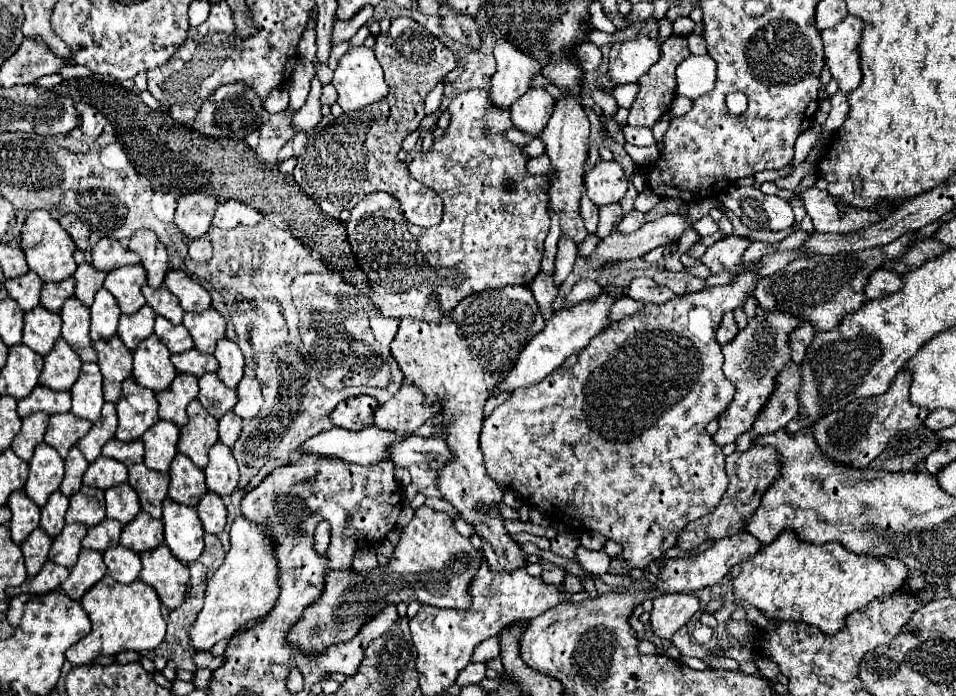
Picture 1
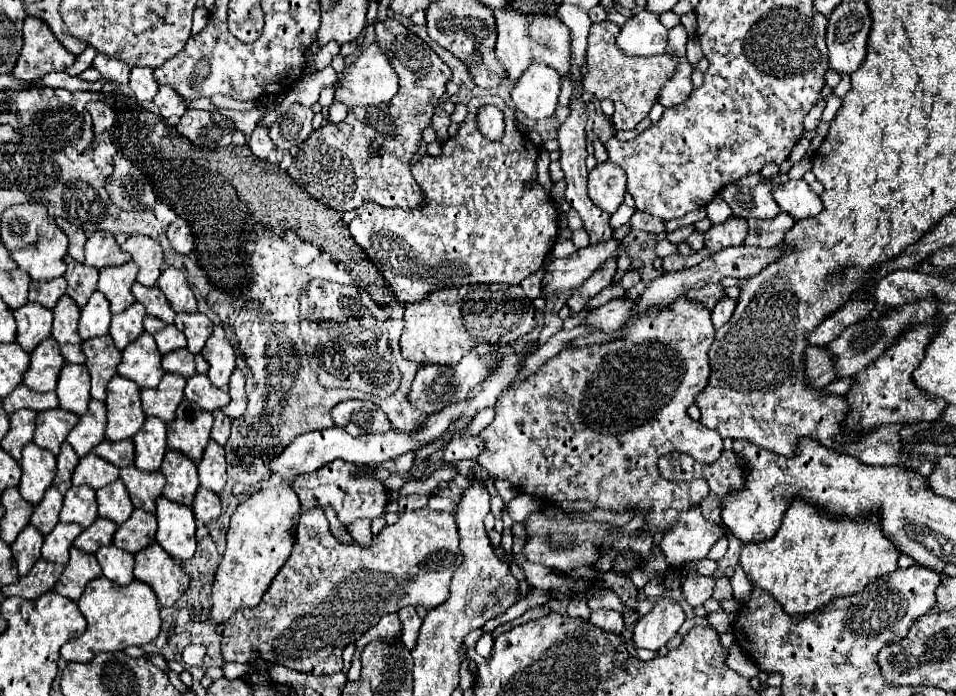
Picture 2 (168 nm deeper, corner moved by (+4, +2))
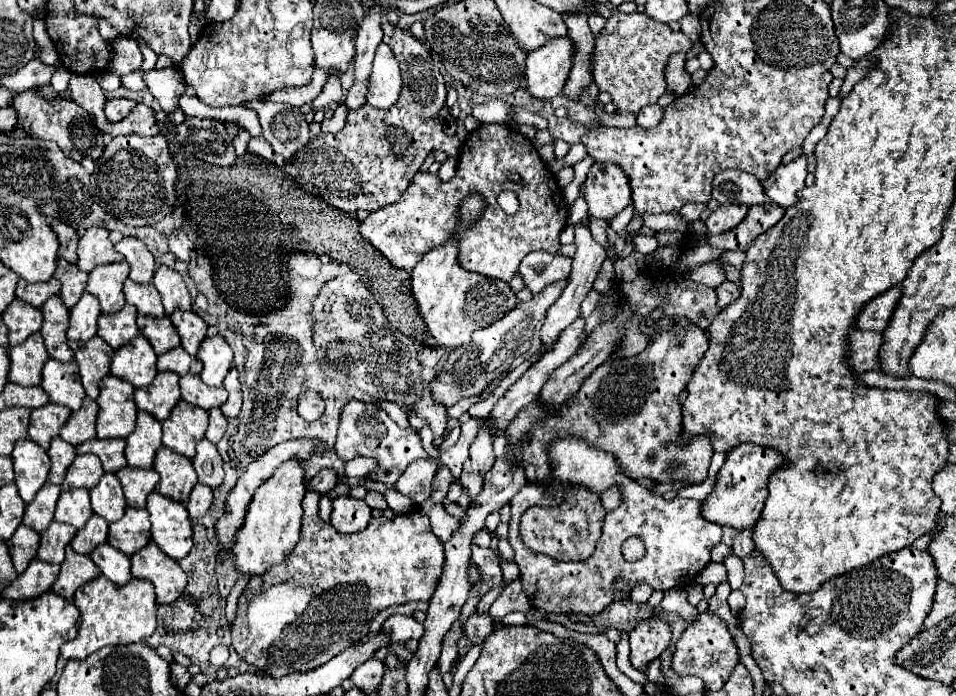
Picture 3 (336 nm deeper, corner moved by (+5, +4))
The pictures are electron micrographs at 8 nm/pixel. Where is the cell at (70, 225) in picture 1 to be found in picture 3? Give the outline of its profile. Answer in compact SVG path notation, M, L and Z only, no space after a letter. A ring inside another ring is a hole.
M52 221L50 227L54 229L54 233L58 235L60 241L60 249L58 249L58 257L66 259L68 263L76 263L76 249L78 249L78 233L74 227L62 223L62 221Z

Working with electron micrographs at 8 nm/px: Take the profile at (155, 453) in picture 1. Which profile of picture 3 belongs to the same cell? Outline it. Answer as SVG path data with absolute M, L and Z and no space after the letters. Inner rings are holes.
M138 411L136 429L126 439L126 461L132 467L150 469L156 451L162 447L162 427L152 415Z

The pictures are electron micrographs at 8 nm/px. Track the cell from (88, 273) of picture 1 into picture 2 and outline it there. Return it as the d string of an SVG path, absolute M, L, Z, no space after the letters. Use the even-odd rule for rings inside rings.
M69 263L69 269L65 271L65 279L67 279L67 295L79 305L83 307L89 299L89 295L97 289L97 277L99 271L85 265L85 263Z

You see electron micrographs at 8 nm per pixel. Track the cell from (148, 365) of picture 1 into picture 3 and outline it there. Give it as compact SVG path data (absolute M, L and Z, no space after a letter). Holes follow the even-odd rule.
M138 335L128 345L114 351L110 361L110 373L134 387L146 387L156 377L156 353L144 335Z

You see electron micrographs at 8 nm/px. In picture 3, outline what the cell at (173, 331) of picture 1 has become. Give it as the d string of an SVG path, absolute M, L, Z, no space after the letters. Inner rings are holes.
M138 317L136 319L140 333L150 341L156 355L162 355L180 345L180 337L172 327L168 317Z

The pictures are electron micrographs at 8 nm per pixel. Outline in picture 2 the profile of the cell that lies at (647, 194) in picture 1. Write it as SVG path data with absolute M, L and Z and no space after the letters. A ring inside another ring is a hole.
M623 203L623 205L621 205L621 207L611 215L611 227L613 227L613 229L617 229L617 227L625 225L625 223L631 219L631 215L633 215L633 213L635 213L635 209Z

